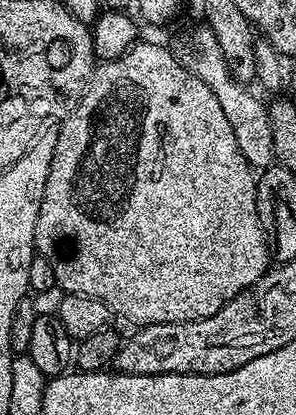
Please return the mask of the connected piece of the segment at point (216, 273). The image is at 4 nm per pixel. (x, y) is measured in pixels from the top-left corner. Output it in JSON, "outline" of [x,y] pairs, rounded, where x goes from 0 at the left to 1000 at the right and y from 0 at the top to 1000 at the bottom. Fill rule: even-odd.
{"outline":[[[473,99],[395,137],[395,147],[338,149],[307,198],[291,202],[277,243],[196,299],[196,311],[193,359],[179,359],[166,436],[152,436],[152,465],[125,513],[118,602],[179,639],[196,689],[223,708],[338,720],[399,766],[405,759],[470,788],[534,778],[635,778],[720,764],[720,754],[787,725],[787,716],[841,699],[882,665],[902,660],[922,614],[909,602],[905,569],[889,569],[889,537],[875,530],[865,414],[814,369],[801,330],[787,330],[787,301],[774,301],[774,282],[760,282],[760,263],[747,263],[747,243],[733,243],[720,214],[706,214],[679,186],[639,176],[639,166],[601,152],[574,111]]]}

